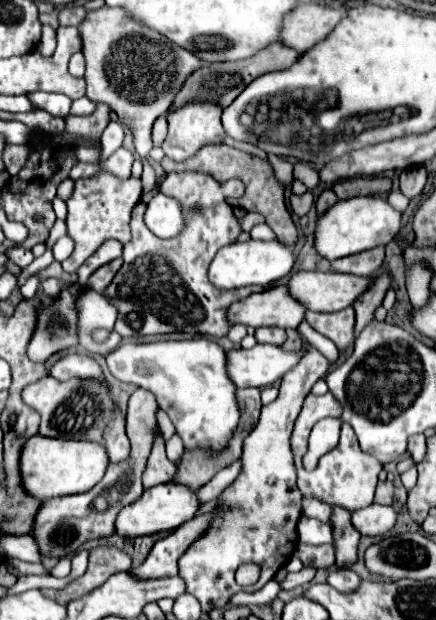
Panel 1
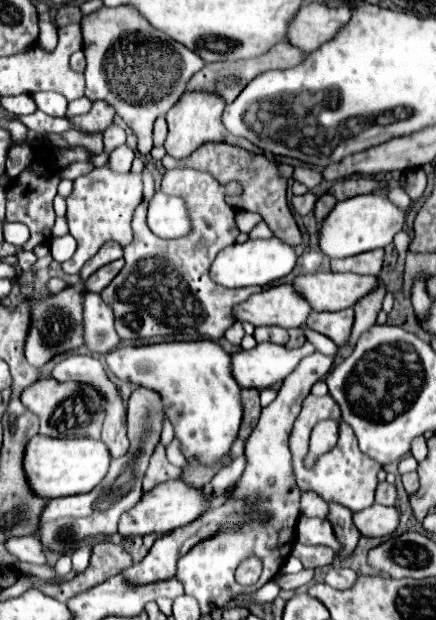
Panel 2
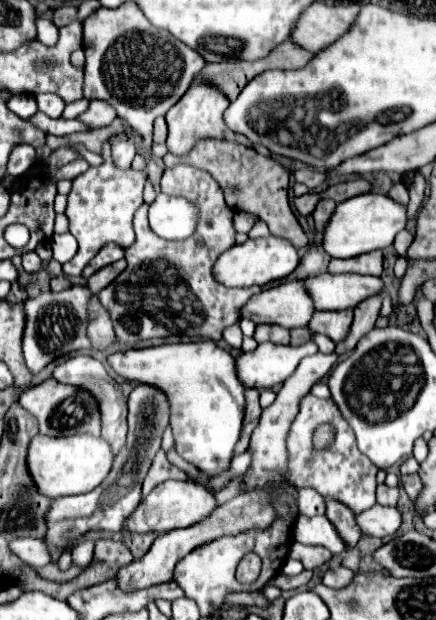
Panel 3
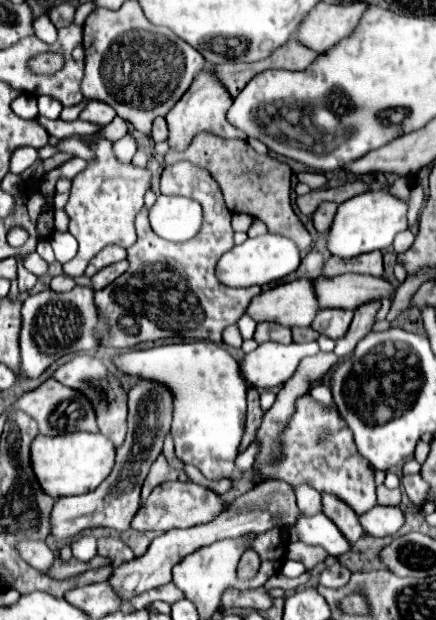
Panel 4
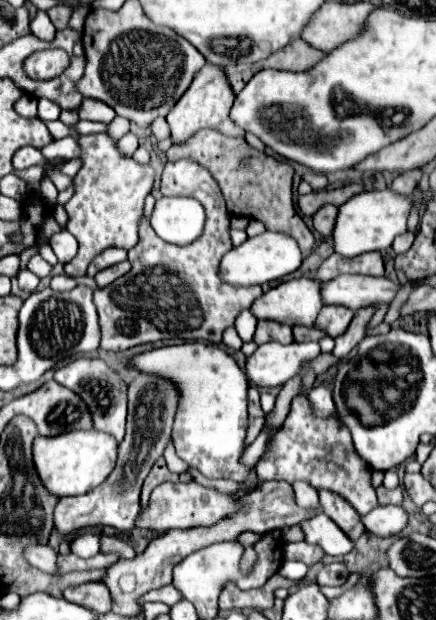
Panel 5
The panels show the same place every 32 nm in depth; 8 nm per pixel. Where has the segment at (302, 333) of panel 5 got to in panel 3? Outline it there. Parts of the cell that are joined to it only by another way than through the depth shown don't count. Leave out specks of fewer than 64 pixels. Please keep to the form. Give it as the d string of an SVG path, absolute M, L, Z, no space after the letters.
M292 328L292 342L290 344L304 344L308 340L312 340L314 332L310 328Z

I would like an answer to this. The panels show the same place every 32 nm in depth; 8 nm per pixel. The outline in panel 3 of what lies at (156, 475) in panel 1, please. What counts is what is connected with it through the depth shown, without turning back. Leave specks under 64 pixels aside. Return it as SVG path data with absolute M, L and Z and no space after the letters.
M160 450L160 452L156 454L150 470L148 470L146 480L144 480L142 496L148 496L154 486L158 486L158 484L162 484L162 482L166 482L166 480L188 480L188 478L186 478L186 474L184 474L180 468L172 466L172 464L168 462L166 454Z

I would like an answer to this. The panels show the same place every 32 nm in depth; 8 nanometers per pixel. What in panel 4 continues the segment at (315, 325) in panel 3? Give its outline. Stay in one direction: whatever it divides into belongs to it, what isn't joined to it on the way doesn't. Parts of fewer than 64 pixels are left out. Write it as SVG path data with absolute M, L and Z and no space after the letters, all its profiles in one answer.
M322 308L316 314L316 320L312 322L312 328L316 328L320 334L326 334L332 340L338 340L344 336L352 322L352 310L344 308Z

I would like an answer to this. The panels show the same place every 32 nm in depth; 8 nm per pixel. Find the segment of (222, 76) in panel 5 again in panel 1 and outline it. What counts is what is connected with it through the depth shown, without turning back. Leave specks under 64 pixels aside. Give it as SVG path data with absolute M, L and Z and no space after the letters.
M194 98L194 100L188 100L184 106L168 112L168 136L162 144L162 150L166 152L168 158L176 160L176 162L182 162L182 160L188 160L190 156L194 156L204 144L228 144L228 146L234 146L234 148L242 148L244 152L250 152L254 156L262 156L262 152L252 146L252 144L244 144L238 142L238 140L232 140L222 122L220 122L220 116L222 116L222 106L214 100L202 100L202 98Z

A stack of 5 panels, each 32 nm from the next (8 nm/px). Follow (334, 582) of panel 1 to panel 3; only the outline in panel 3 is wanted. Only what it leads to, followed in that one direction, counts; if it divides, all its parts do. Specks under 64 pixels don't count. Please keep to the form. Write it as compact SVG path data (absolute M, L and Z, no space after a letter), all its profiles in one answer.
M332 566L322 574L322 584L330 586L330 588L344 588L352 582L354 572L344 568L344 566Z

